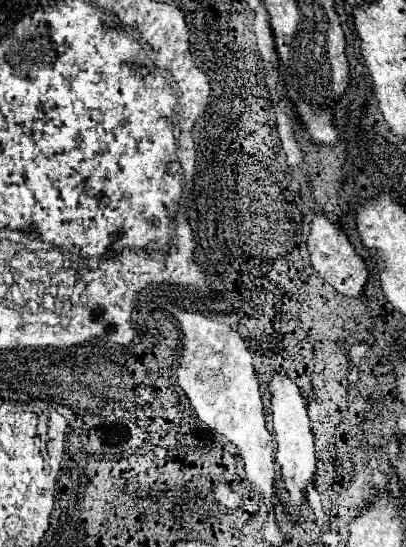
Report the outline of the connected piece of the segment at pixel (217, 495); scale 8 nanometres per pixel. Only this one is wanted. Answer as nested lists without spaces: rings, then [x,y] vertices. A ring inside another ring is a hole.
[[[218,484],[218,486],[214,488],[214,500],[218,500],[218,504],[222,504],[222,506],[226,506],[226,508],[236,508],[236,506],[240,506],[240,496],[234,494],[234,492],[228,488],[228,484]]]

